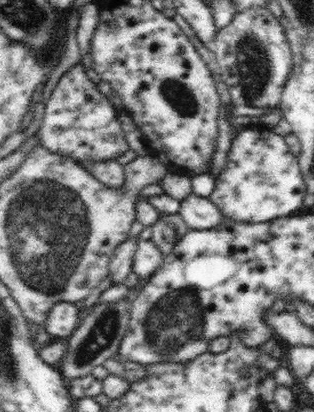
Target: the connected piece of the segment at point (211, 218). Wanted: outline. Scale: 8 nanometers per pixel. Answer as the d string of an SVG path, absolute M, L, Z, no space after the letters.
M194 193L179 201L179 213L189 229L217 229L223 221L221 210L208 198Z

